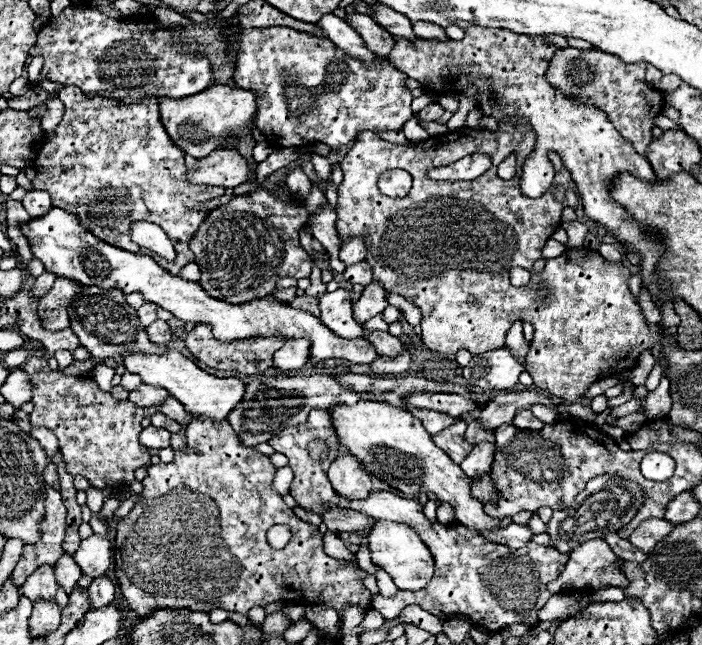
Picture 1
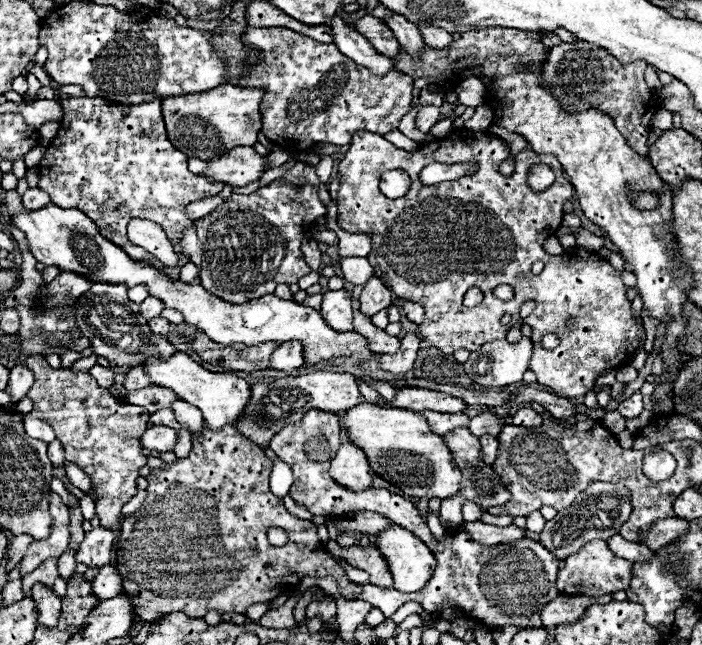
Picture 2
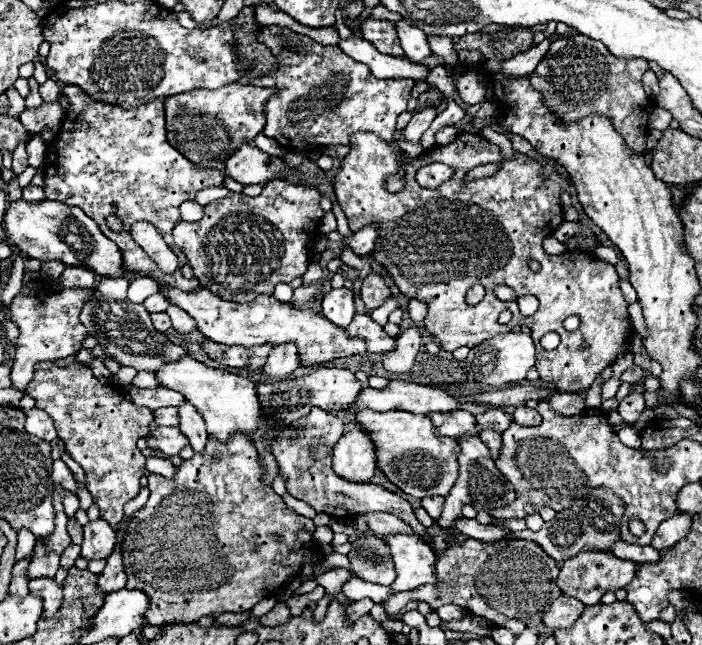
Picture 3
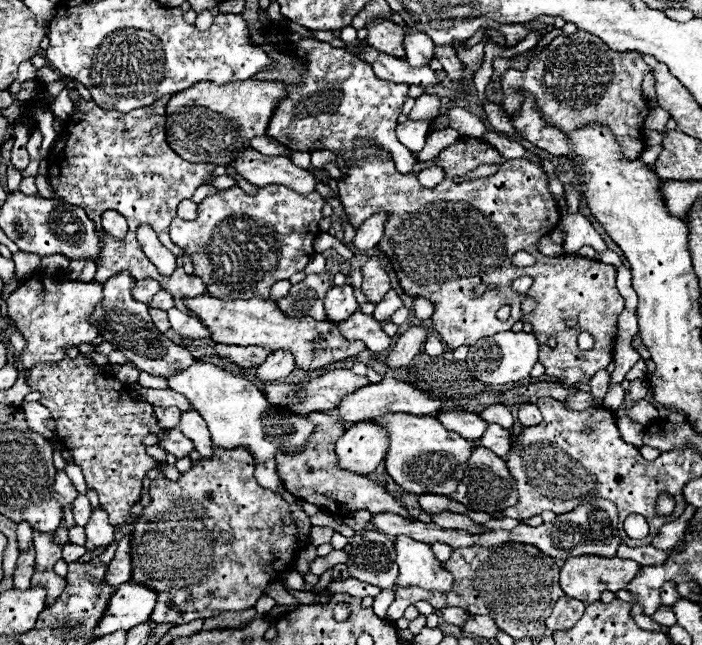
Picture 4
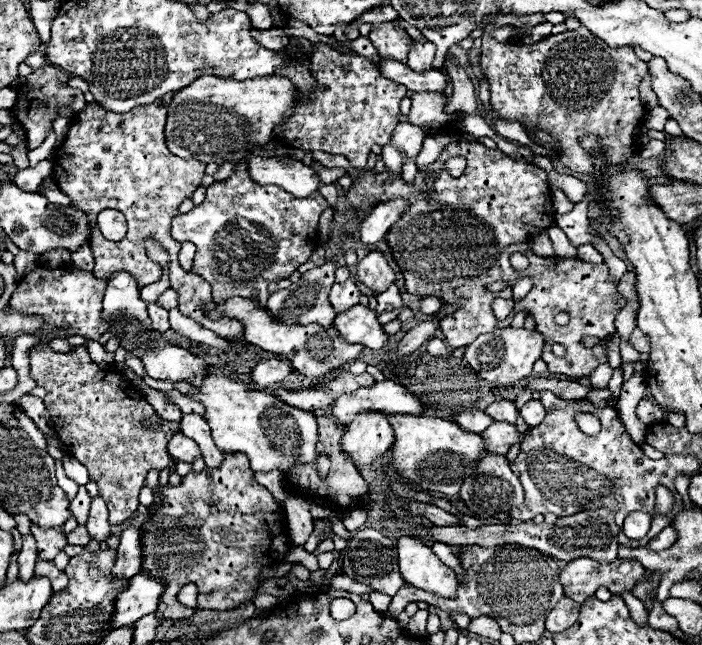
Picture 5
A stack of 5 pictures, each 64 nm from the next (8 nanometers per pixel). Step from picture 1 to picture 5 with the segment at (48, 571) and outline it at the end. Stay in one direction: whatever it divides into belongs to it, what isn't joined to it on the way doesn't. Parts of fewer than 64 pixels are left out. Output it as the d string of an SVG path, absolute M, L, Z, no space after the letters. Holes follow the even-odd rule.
M32 524L32 536L36 538L36 544L38 544L38 558L40 560L54 560L56 554L62 552L62 548L66 546L66 536L60 532L60 530L54 530L54 528L36 528Z

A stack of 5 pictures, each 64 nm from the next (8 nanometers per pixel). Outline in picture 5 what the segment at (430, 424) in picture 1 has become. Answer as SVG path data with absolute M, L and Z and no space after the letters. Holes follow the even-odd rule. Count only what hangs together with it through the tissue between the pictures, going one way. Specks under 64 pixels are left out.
M472 410L472 412L460 412L460 414L454 414L448 418L450 422L458 424L464 432L470 432L470 434L482 434L488 424L492 424L490 416L484 416L482 410Z

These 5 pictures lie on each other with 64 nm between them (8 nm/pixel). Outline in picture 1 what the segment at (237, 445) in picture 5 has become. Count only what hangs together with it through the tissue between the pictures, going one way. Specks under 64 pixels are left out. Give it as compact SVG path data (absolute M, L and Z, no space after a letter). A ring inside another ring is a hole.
M166 350L164 354L142 354L142 352L128 352L122 356L122 366L128 372L134 372L142 378L144 384L160 386L176 396L186 412L198 412L200 416L208 416L216 422L228 418L228 412L240 402L244 396L244 384L238 378L216 378L200 370L190 358L182 356L178 350Z

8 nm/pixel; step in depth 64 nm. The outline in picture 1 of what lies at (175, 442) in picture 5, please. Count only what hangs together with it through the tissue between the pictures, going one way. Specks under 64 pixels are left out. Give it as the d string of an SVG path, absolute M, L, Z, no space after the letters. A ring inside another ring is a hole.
M146 426L146 428L140 432L140 444L146 446L146 448L154 448L154 450L166 448L166 446L170 446L170 432L164 430L164 428Z

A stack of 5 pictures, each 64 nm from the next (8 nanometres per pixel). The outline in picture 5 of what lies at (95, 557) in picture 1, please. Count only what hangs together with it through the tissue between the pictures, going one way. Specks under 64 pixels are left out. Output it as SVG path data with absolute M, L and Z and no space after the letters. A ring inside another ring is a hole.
M100 496L92 498L92 508L90 508L90 518L86 522L86 528L96 542L106 542L110 536L110 524L108 524L108 508Z

